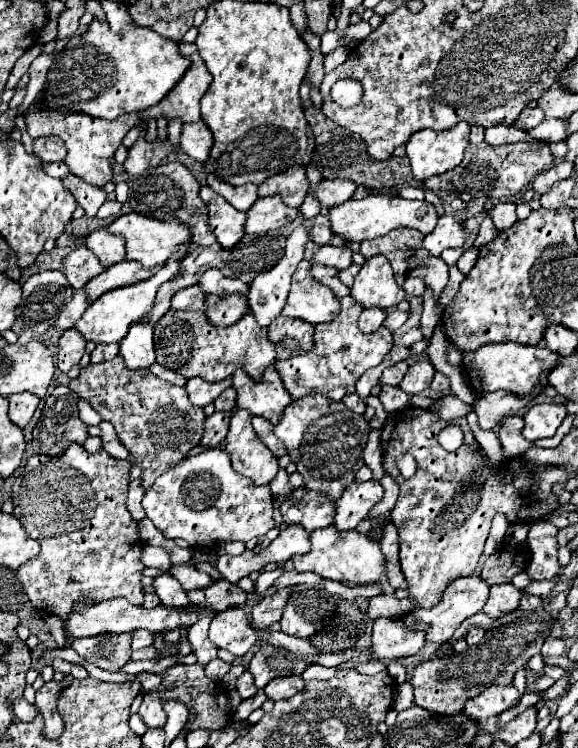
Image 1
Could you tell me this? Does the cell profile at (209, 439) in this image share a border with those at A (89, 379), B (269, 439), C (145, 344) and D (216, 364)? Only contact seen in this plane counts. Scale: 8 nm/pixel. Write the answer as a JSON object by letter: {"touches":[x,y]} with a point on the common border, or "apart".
{"A":{"touches":[203,431]},"B":"apart","C":"apart","D":"apart"}

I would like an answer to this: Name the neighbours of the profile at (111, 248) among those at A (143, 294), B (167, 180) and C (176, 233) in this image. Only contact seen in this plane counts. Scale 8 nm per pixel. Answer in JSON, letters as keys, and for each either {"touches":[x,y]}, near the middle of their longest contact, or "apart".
{"A":"apart","B":"apart","C":{"touches":[121,236]}}

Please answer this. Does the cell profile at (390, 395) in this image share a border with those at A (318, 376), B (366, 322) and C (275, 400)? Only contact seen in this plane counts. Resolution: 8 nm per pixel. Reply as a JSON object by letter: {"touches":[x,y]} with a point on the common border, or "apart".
{"A":"apart","B":"apart","C":"apart"}

